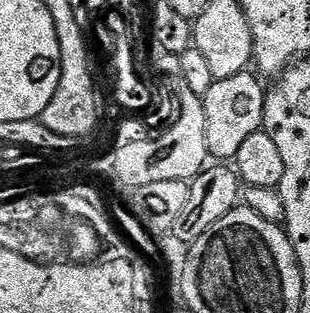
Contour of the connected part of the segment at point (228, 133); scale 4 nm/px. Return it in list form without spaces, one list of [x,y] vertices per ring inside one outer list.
[[[244,70],[243,72],[239,72],[239,76],[227,76],[227,80],[214,80],[210,90],[206,92],[204,98],[202,98],[203,112],[207,116],[207,148],[214,159],[236,159],[239,147],[244,144],[256,130],[264,127],[265,95],[267,90],[264,85],[261,87],[260,80],[262,81],[256,73]]]

